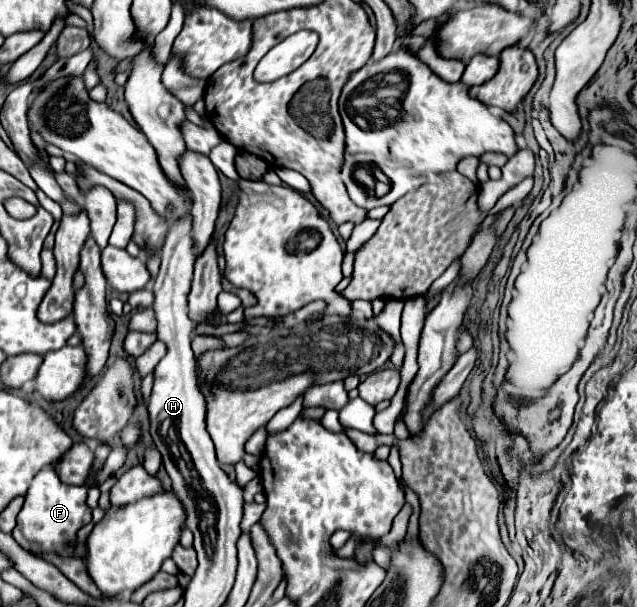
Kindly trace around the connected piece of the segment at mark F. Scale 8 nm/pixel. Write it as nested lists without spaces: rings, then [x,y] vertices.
[[[46,466],[44,470],[40,470],[26,492],[26,500],[18,514],[18,524],[16,524],[22,536],[30,542],[28,552],[34,556],[44,552],[54,552],[58,556],[72,556],[86,560],[86,544],[76,544],[78,530],[92,520],[92,510],[88,508],[86,498],[88,498],[88,488],[62,484],[54,466]]]

